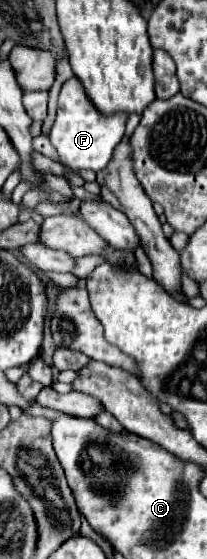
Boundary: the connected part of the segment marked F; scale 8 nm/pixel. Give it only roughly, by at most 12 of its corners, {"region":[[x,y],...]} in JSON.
{"region":[[71,77],[49,139],[63,165],[101,171],[125,135]]}

